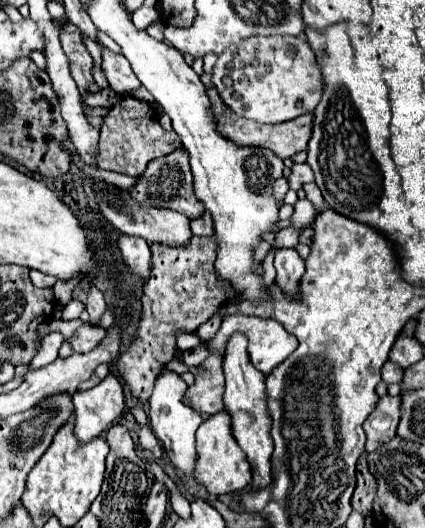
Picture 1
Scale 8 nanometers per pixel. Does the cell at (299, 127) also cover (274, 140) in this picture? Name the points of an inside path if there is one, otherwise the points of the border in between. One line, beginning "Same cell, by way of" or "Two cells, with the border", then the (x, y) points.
Same cell, by way of (286, 133)

